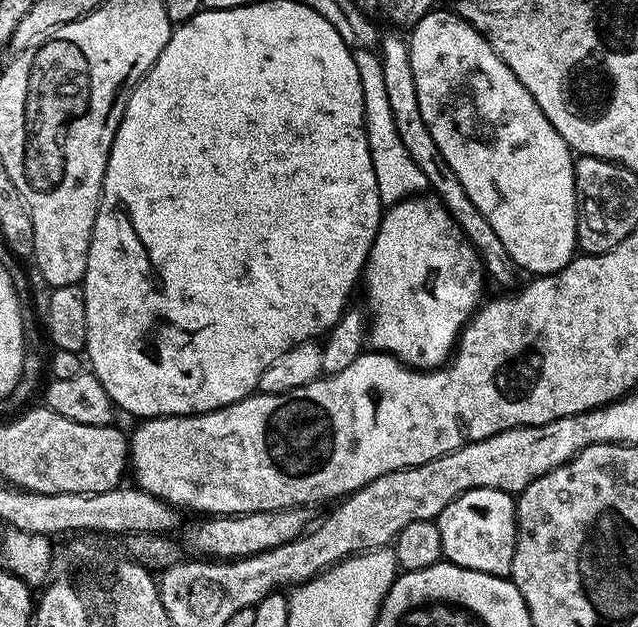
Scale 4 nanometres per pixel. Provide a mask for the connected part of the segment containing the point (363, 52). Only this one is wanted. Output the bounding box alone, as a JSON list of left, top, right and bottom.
[354,47,428,208]

